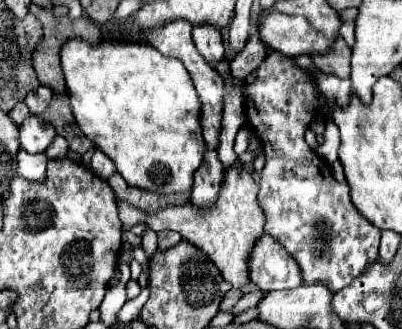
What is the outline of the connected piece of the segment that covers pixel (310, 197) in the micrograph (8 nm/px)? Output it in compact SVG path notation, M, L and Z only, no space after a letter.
M273 51L265 57L261 67L245 79L243 95L247 123L259 137L267 159L259 183L259 205L265 213L265 233L269 231L269 235L275 241L279 241L289 251L289 255L299 263L305 283L319 281L329 285L329 289L337 293L343 287L347 287L355 277L359 277L367 269L367 265L371 265L377 259L381 231L359 215L359 211L351 203L349 185L339 183L331 173L331 167L313 149L309 149L309 145L303 139L313 119L313 113L317 111L315 85L317 81L311 77L311 73L299 69L291 57Z

